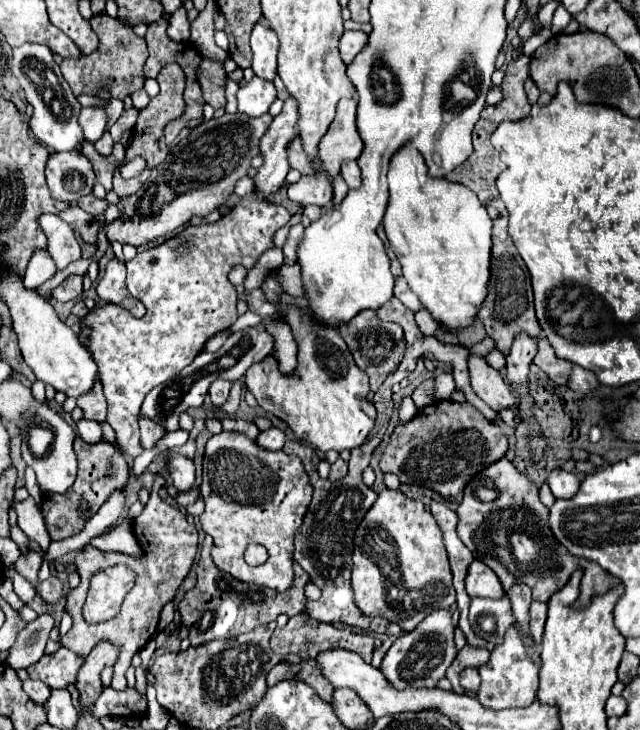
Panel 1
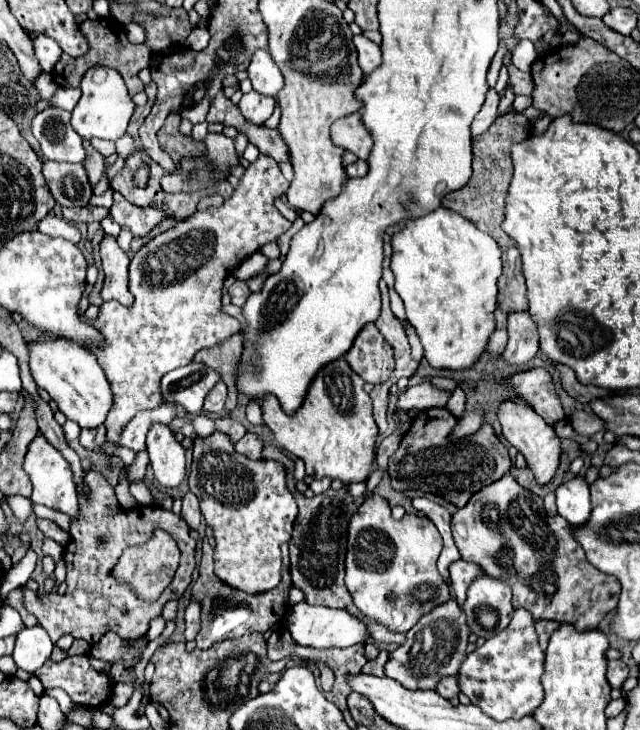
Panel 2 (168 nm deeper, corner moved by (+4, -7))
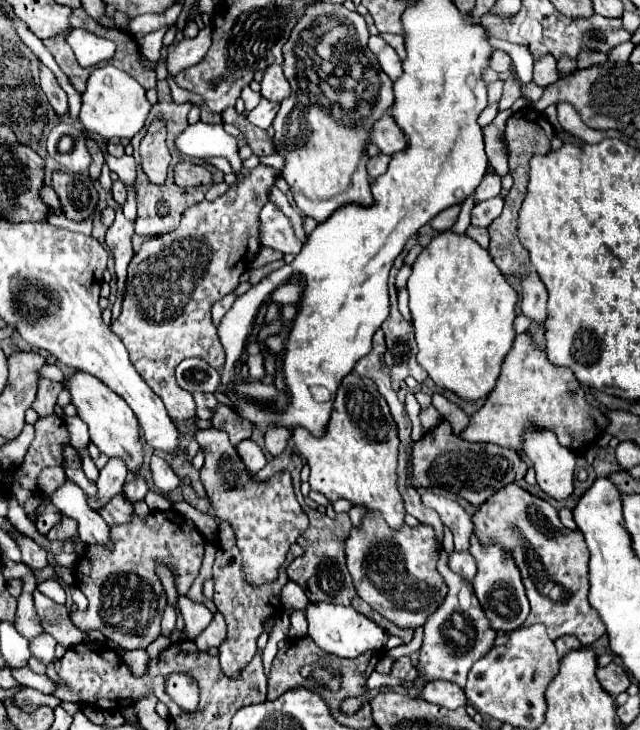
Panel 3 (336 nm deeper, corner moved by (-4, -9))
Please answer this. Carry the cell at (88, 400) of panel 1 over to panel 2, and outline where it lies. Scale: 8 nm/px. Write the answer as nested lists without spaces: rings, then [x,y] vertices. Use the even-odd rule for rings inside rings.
[[[100,427],[100,429],[82,429],[82,435],[80,435],[80,445],[88,451],[94,451],[94,453],[102,453],[102,445],[106,443],[106,429]]]

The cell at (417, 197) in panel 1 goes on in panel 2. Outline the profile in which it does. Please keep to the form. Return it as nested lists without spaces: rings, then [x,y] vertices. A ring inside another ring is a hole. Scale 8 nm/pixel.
[[[440,207],[420,219],[404,221],[404,229],[392,237],[392,271],[396,277],[394,289],[404,301],[406,317],[416,329],[424,347],[424,359],[434,369],[462,371],[470,369],[486,351],[488,339],[496,329],[494,311],[498,299],[496,281],[502,275],[502,253],[496,241],[476,229],[460,213]]]

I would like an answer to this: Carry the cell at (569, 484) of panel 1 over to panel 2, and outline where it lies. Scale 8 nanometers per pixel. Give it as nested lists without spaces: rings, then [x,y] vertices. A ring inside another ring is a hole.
[[[574,477],[556,489],[558,515],[562,515],[572,527],[584,527],[588,523],[592,505],[590,489],[582,477]]]

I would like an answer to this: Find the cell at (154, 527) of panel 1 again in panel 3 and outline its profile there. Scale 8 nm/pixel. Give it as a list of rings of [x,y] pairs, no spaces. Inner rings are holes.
[[[152,511],[146,519],[132,515],[128,523],[110,527],[110,539],[112,547],[86,547],[78,557],[74,577],[78,589],[88,597],[88,609],[70,611],[70,619],[82,633],[100,631],[106,639],[118,643],[124,649],[146,649],[156,637],[160,637],[160,619],[166,609],[166,591],[160,577],[156,575],[156,565],[172,565],[174,585],[180,595],[186,595],[192,581],[198,577],[204,559],[204,535],[196,527],[190,527],[176,511]]]

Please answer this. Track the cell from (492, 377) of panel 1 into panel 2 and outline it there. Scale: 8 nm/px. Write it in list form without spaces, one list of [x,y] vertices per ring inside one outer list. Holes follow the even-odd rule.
[[[502,401],[498,405],[498,419],[502,425],[502,435],[506,437],[506,441],[512,447],[516,447],[524,455],[528,467],[534,473],[536,483],[546,485],[554,477],[554,473],[560,465],[560,453],[562,453],[560,439],[554,433],[554,429],[550,425],[546,425],[546,421],[542,417],[538,417],[536,411],[522,401],[518,401],[518,403],[516,401]]]

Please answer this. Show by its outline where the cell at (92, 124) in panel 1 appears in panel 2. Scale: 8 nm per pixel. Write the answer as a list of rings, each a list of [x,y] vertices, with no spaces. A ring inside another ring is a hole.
[[[94,65],[92,69],[88,69],[88,73],[82,77],[82,97],[78,101],[78,105],[72,111],[72,127],[74,131],[82,137],[82,139],[108,139],[108,141],[116,141],[126,133],[128,121],[136,109],[134,101],[128,95],[128,89],[124,85],[122,75],[112,69],[112,67],[104,67],[104,65]]]

